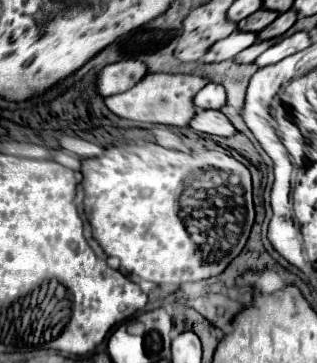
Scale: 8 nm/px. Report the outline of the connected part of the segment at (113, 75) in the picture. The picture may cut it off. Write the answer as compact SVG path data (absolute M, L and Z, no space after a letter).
M119 61L103 67L95 77L95 89L101 97L109 97L131 89L147 73L139 61Z

